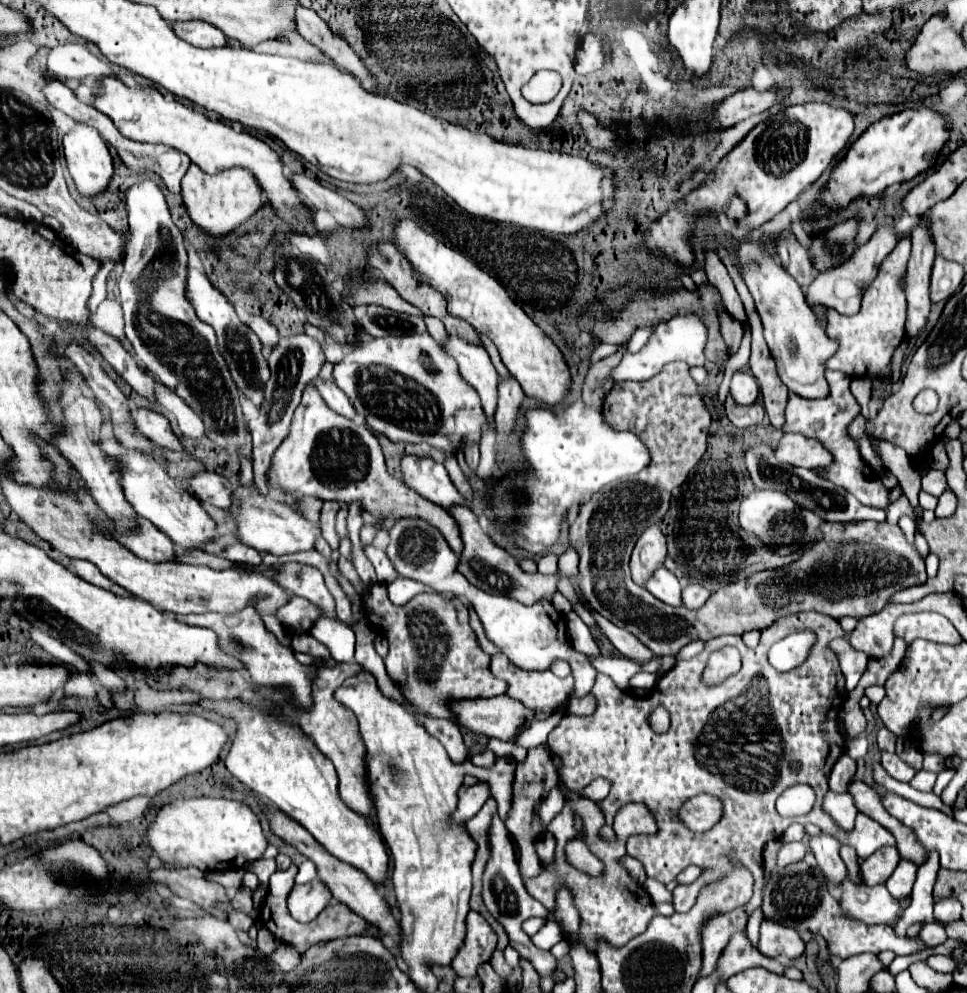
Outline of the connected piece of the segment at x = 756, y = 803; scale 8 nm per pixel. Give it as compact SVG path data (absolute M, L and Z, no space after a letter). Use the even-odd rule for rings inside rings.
M810 611L778 619L772 627L762 631L756 649L748 649L742 637L736 635L714 637L706 641L704 651L694 659L680 661L664 673L656 687L644 697L618 689L608 675L598 673L590 691L598 701L596 711L586 717L566 713L548 735L550 749L564 761L562 775L570 791L584 789L600 775L612 781L610 795L598 803L606 817L606 829L610 829L610 821L614 821L616 811L624 803L642 801L656 811L658 831L654 835L632 835L626 843L628 855L642 861L648 877L666 885L688 865L702 869L702 875L692 885L674 889L674 909L678 913L686 913L696 903L698 889L712 879L720 879L724 871L730 869L730 859L726 857L730 851L752 871L754 885L750 903L732 913L712 917L702 929L704 977L716 971L716 963L732 935L736 931L746 931L748 917L762 903L762 849L768 841L780 839L788 825L792 825L792 819L784 819L776 813L774 803L778 795L796 783L808 783L816 791L812 813L824 813L822 799L828 793L830 771L836 759L846 751L846 737L838 717L846 693L844 675L834 651L828 647L828 643L840 635L844 635L844 631L836 619ZM792 627L798 631L814 629L818 643L800 667L780 673L768 663L768 647L790 635ZM724 645L734 645L740 651L742 669L728 677L726 683L706 687L702 683L702 669L710 653ZM658 705L670 713L670 729L666 733L654 733L652 727L646 725L646 715ZM794 761L800 765L798 771L790 769ZM698 793L710 793L724 801L724 817L706 833L688 831L688 827L676 819L676 811Z

